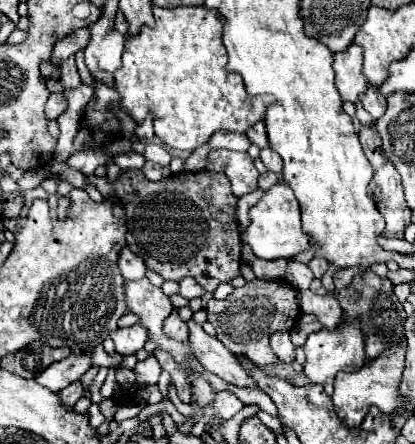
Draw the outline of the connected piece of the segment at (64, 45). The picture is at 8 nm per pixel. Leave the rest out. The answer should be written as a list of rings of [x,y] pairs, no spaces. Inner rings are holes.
[[[88,27],[75,30],[71,35],[58,41],[53,49],[51,63],[59,66],[62,61],[80,50],[84,50],[90,39]]]

